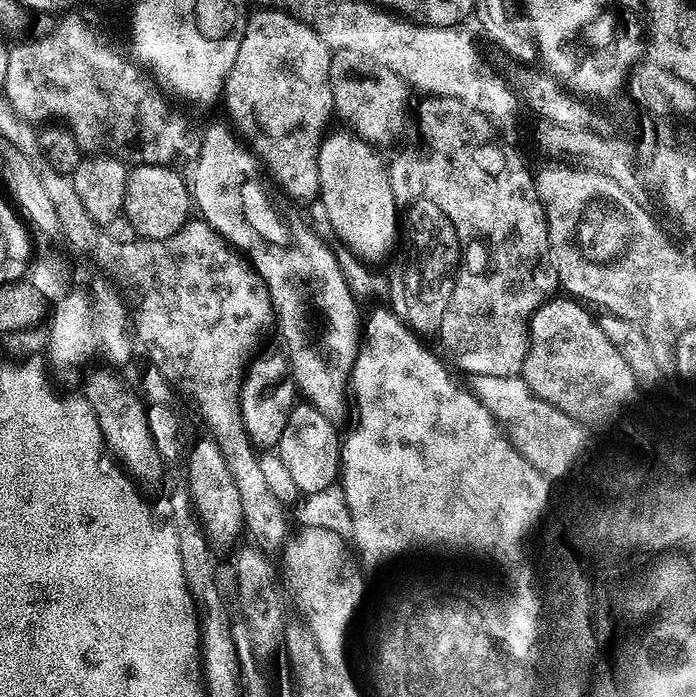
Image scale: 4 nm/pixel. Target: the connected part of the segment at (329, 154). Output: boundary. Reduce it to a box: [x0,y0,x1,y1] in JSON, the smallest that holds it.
[318,130,398,262]

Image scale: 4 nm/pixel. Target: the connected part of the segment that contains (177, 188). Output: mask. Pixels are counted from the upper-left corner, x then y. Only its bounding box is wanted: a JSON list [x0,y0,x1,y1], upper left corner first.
[123,164,190,240]

